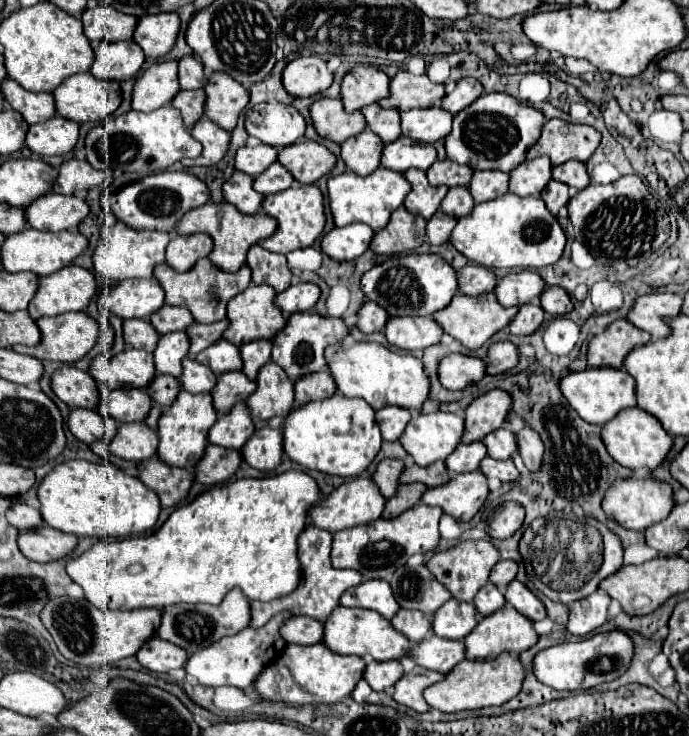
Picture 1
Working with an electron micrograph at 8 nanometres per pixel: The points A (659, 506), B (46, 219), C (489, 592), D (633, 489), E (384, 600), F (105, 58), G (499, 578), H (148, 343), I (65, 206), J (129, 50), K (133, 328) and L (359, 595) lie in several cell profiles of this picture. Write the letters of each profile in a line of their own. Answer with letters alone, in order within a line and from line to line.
A D
B I
C
E L
F J
G
H K

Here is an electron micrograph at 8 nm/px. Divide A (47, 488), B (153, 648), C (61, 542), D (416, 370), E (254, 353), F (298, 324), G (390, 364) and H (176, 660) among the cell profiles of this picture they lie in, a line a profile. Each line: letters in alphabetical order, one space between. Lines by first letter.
A
B H
C
D G
E
F

